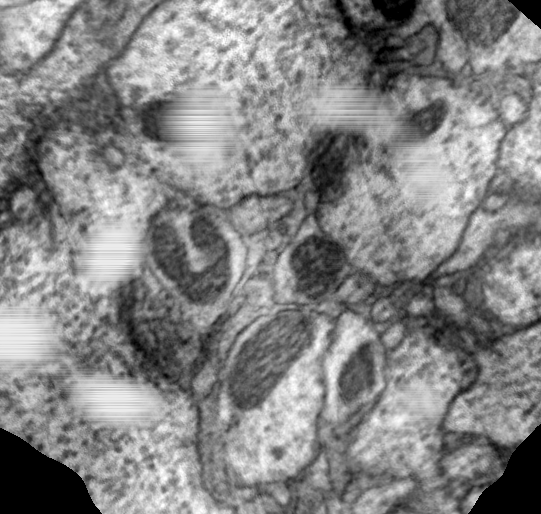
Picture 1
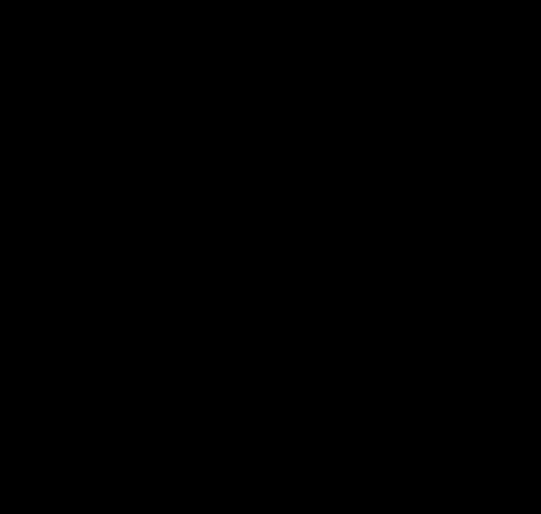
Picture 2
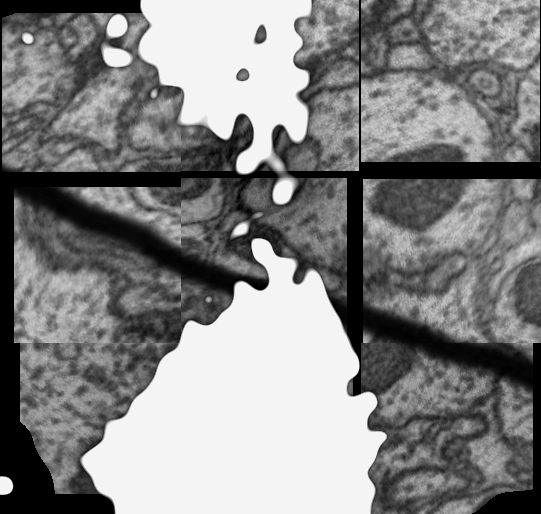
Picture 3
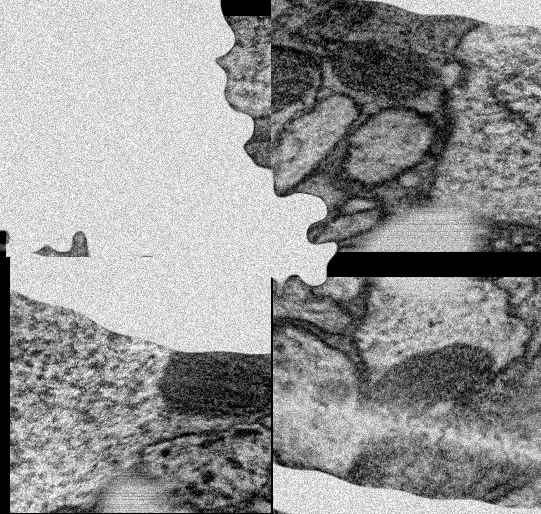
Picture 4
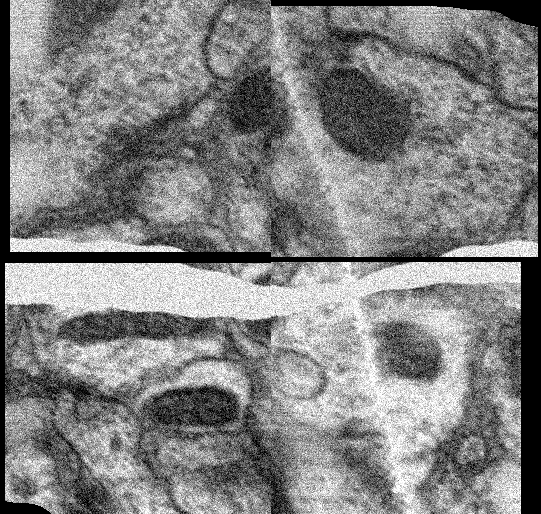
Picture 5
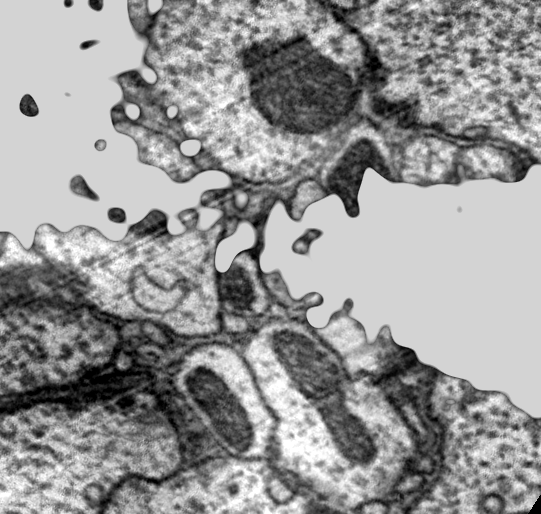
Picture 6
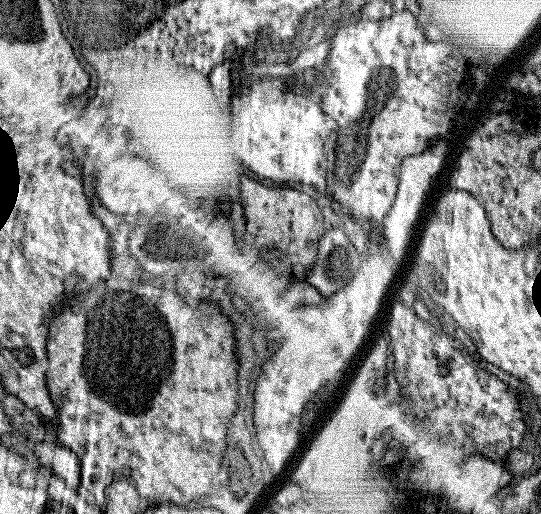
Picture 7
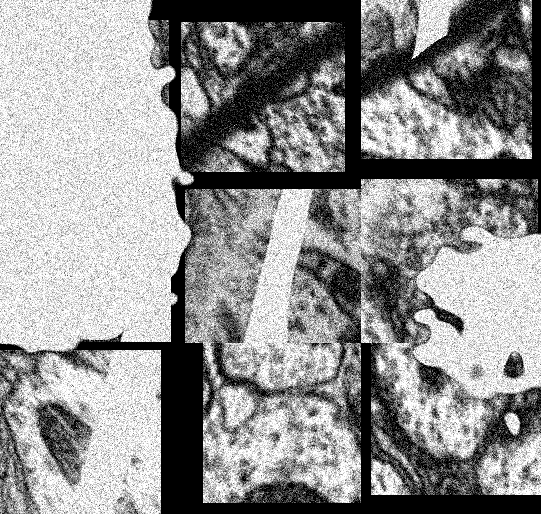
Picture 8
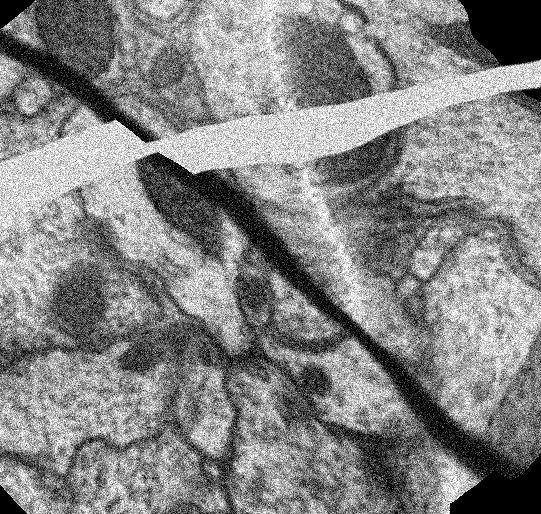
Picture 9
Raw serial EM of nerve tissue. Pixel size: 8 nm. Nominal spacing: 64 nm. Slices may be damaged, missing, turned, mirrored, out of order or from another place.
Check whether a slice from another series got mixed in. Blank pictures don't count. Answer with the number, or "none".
4

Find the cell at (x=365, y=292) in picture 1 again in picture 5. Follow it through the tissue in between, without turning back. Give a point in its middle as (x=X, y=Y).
(x=249, y=348)

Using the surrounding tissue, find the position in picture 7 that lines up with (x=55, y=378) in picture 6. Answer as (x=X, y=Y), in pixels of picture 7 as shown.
(x=464, y=364)

